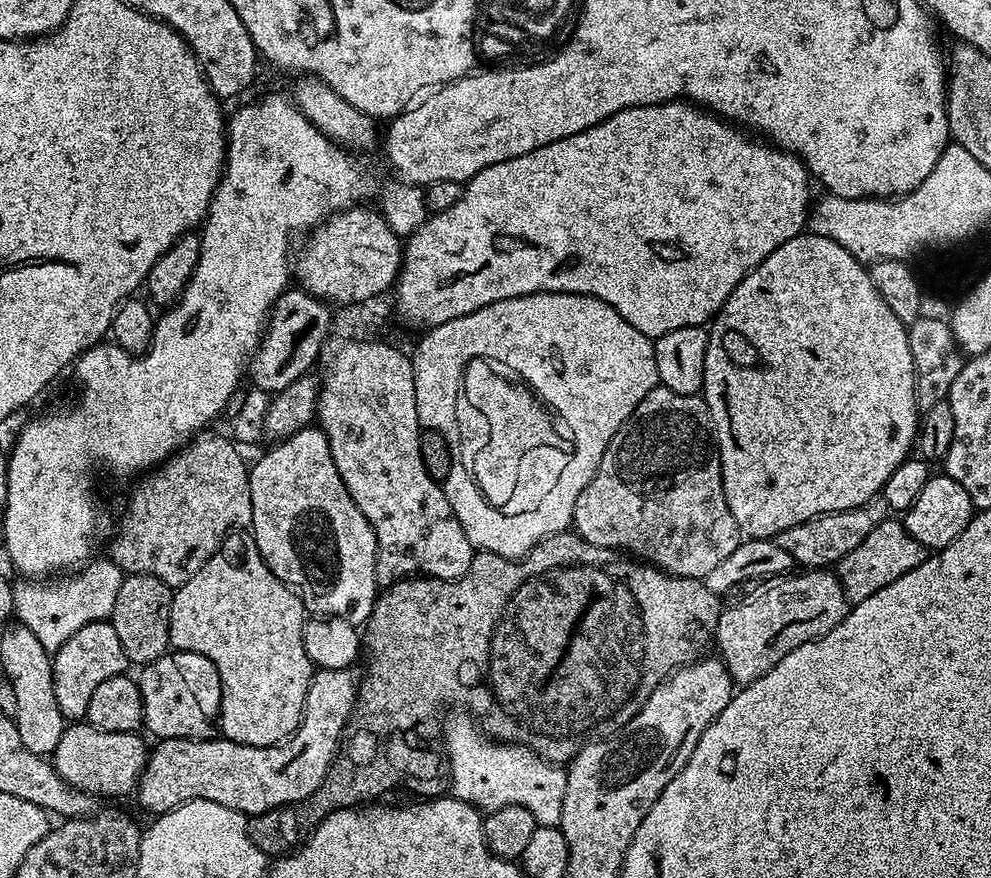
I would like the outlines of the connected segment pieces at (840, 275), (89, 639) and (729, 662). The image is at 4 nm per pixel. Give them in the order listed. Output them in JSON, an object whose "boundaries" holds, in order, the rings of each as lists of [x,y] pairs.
{"boundaries":[[[[809,231],[790,238],[790,242],[782,242],[774,254],[750,270],[750,274],[746,274],[746,278],[734,286],[734,294],[726,298],[716,313],[708,333],[702,399],[708,405],[708,415],[712,418],[714,439],[720,453],[726,506],[730,506],[730,514],[734,514],[734,522],[738,522],[741,533],[754,540],[771,540],[790,526],[798,526],[828,512],[861,508],[866,501],[881,495],[886,478],[890,478],[890,474],[894,474],[894,470],[909,459],[911,452],[908,451],[913,451],[921,417],[916,406],[916,375],[907,327],[894,318],[890,306],[882,302],[882,294],[874,290],[874,282],[870,282],[865,265],[842,250],[838,242],[830,242],[830,238],[815,236]]],[[[108,620],[90,622],[62,642],[62,646],[52,656],[52,677],[54,678],[54,695],[58,697],[58,706],[65,718],[72,722],[80,722],[88,715],[90,694],[98,690],[98,685],[106,682],[106,678],[123,676],[129,671],[126,650],[122,650],[122,642],[118,642],[118,634]]],[[[800,570],[797,576],[792,575],[773,579],[764,586],[769,588],[721,611],[714,644],[720,647],[719,659],[724,661],[737,685],[743,686],[762,678],[762,674],[778,666],[790,650],[798,650],[798,646],[830,634],[830,630],[848,616],[850,601],[835,571]]]]}

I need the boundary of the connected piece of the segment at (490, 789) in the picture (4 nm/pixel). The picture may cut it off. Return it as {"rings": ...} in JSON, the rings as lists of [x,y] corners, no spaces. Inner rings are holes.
{"rings":[[[460,714],[449,716],[448,724],[442,728],[442,744],[446,749],[446,764],[450,769],[450,792],[457,800],[473,804],[481,814],[502,810],[502,806],[526,806],[534,814],[539,826],[557,827],[562,818],[562,798],[566,798],[567,771],[555,768],[548,760],[543,760],[536,752],[527,752],[524,744],[497,742],[489,738],[471,719],[462,726]]]}

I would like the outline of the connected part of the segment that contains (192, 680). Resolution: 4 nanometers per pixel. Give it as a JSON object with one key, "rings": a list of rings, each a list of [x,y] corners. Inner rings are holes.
{"rings":[[[169,650],[163,656],[159,656],[154,662],[143,665],[139,669],[138,683],[140,686],[140,693],[142,694],[142,710],[144,711],[145,729],[156,735],[160,740],[169,740],[170,738],[182,738],[183,740],[210,740],[217,735],[218,721],[220,719],[220,679],[218,678],[218,670],[214,666],[214,662],[210,662],[210,658],[206,658],[202,654],[194,654],[193,652],[178,652]]]}

